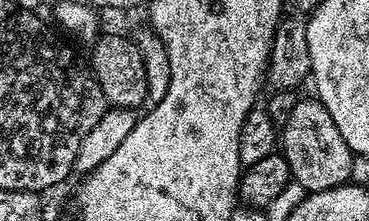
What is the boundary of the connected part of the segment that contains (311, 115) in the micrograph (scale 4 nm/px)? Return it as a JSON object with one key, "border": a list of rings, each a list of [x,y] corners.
{"border":[[[316,98],[298,99],[281,128],[281,153],[287,158],[293,180],[299,182],[306,193],[350,183],[353,151],[347,146],[347,142],[343,142],[343,134],[339,134],[339,126],[335,126],[327,108]]]}

